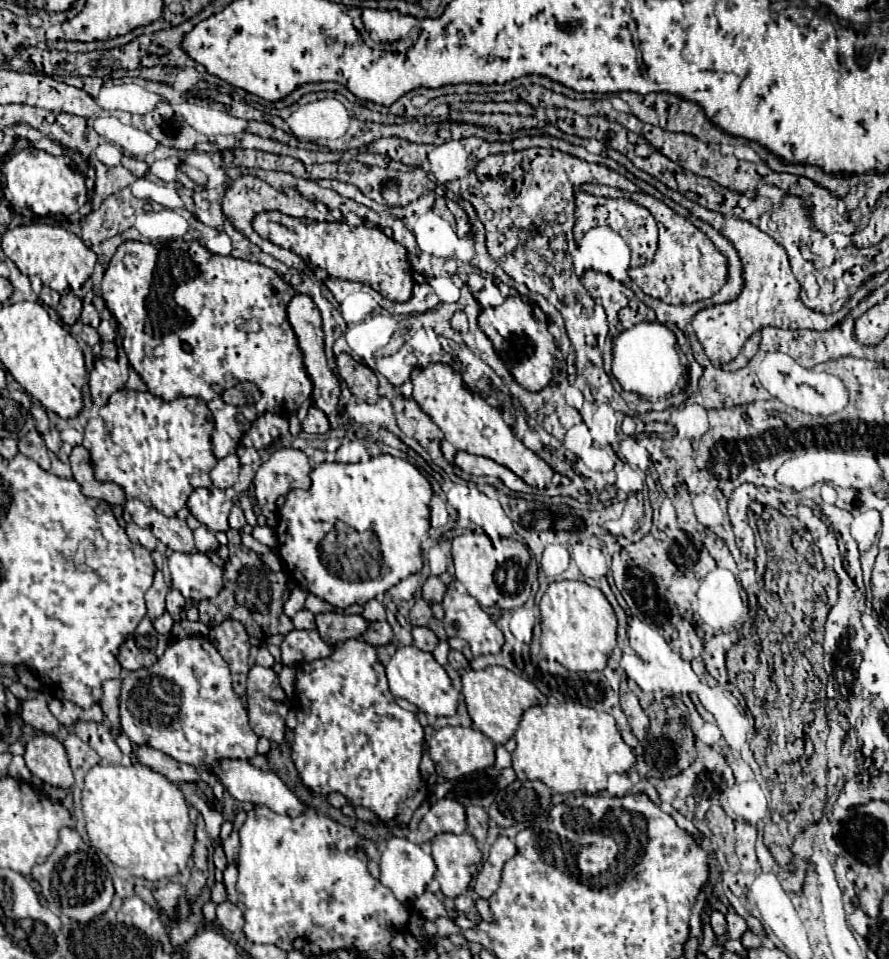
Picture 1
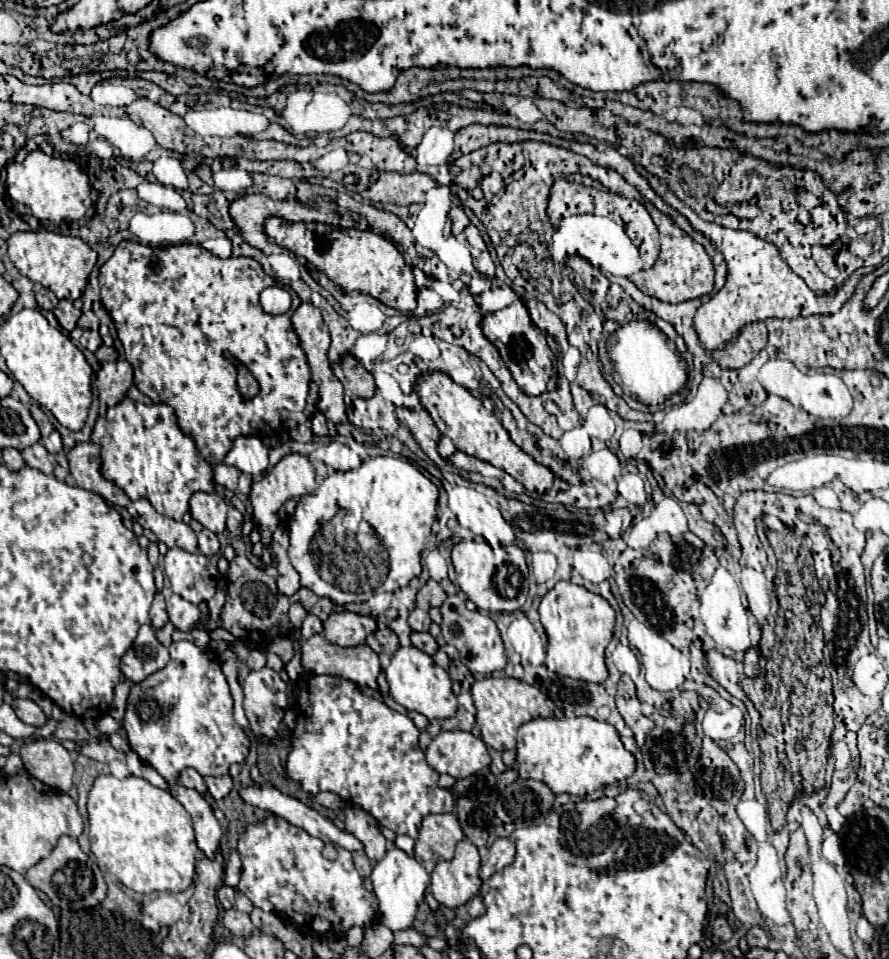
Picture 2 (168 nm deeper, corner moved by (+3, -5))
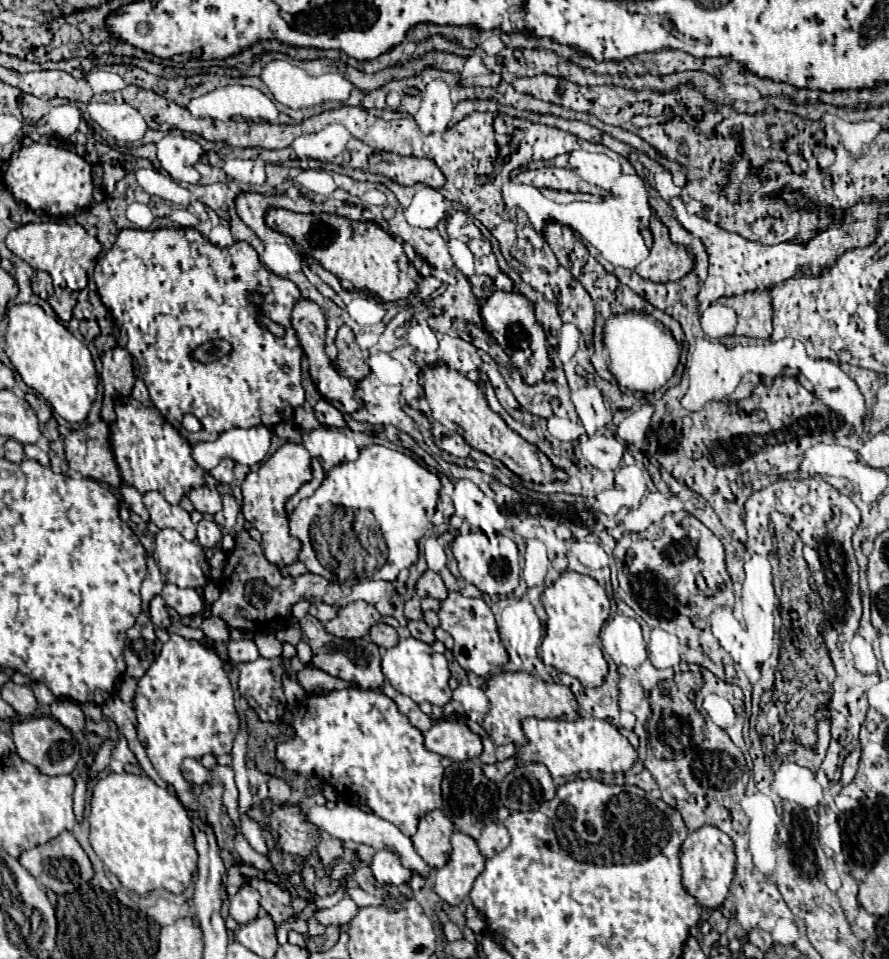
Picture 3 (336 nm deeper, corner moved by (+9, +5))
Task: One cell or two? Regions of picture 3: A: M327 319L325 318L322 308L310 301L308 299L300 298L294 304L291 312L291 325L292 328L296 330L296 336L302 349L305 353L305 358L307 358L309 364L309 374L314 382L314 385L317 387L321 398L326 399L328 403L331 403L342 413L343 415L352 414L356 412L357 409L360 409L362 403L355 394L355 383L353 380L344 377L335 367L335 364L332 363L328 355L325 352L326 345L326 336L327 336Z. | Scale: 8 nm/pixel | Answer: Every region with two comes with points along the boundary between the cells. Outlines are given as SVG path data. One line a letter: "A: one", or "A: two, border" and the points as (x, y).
A: one

